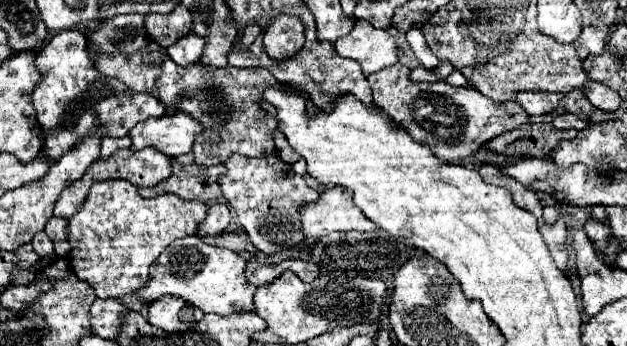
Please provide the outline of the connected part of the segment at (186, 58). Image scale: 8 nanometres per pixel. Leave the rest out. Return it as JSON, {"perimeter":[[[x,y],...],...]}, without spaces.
{"perimeter":[[[187,34],[187,38],[181,38],[173,46],[169,46],[167,52],[169,56],[173,56],[173,60],[177,60],[177,66],[185,68],[199,60],[203,46],[205,46],[203,38],[199,38],[197,34]]]}

